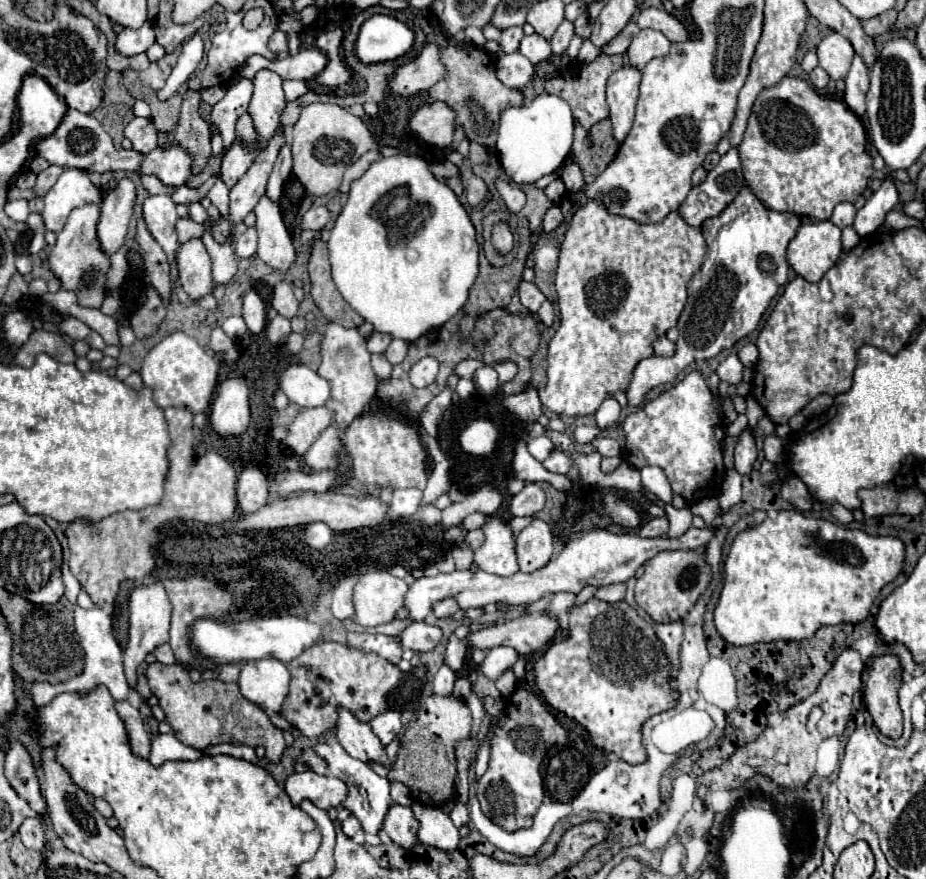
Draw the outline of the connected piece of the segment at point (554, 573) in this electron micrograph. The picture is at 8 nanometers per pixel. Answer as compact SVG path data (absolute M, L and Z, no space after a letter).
M689 528L683 536L679 538L641 538L634 532L624 534L613 534L606 529L595 529L587 532L581 540L569 542L555 558L545 568L539 568L537 572L523 574L517 572L509 578L493 576L483 570L479 572L451 572L451 574L437 574L433 578L419 578L415 580L403 600L403 608L409 612L407 620L411 622L423 622L433 614L433 604L443 600L443 598L457 598L459 606L463 610L467 608L479 608L485 604L497 604L497 602L507 602L507 604L529 604L535 602L547 594L555 592L581 592L585 586L607 586L607 584L617 584L617 582L627 582L637 568L657 556L661 550L693 550L705 546L713 536L713 528Z

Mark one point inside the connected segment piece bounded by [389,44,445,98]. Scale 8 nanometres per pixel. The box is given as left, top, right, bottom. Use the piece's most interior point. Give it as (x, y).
(419, 75)

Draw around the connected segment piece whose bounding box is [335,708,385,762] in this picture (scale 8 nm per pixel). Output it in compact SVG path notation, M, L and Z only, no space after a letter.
M347 708L337 710L337 722L335 722L335 734L339 744L347 750L349 756L369 762L381 758L385 748L377 740L377 736L371 732L371 726L357 720Z

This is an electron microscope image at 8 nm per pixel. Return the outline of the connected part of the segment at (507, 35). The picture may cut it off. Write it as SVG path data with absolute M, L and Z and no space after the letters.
M507 28L503 30L503 52L517 52L519 50L519 42L523 38L523 28Z

